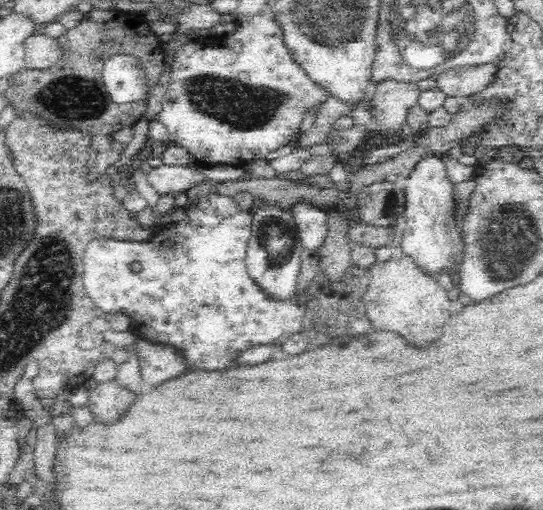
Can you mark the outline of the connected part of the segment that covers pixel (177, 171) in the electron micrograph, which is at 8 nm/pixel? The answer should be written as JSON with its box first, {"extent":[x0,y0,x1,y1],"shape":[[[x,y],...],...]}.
{"extent":[146,165,205,195],"shape":[[[160,165],[146,173],[146,179],[163,195],[176,195],[200,184],[205,177],[197,169],[179,165]]]}

